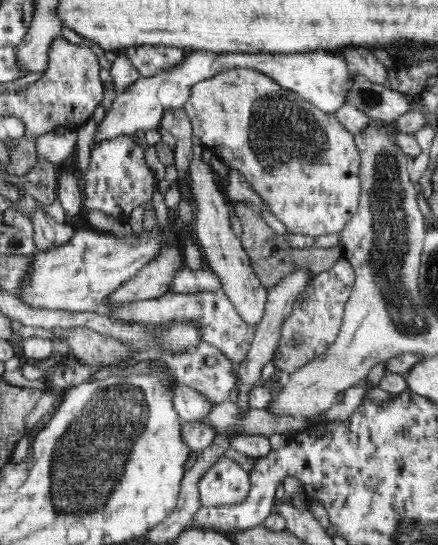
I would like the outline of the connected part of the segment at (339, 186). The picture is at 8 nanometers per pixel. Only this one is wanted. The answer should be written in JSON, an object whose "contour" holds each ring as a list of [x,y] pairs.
{"contour":[[[249,67],[225,69],[211,79],[195,83],[183,109],[190,118],[193,136],[199,137],[203,147],[211,148],[213,153],[225,160],[229,169],[237,169],[244,175],[252,183],[252,189],[292,233],[315,238],[339,233],[357,213],[360,157],[354,134],[334,114],[320,111],[294,91],[281,87],[264,73]]]}

